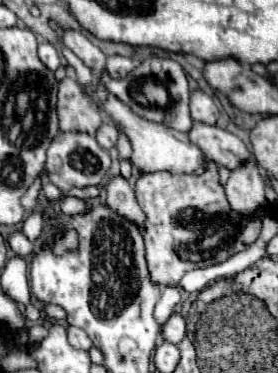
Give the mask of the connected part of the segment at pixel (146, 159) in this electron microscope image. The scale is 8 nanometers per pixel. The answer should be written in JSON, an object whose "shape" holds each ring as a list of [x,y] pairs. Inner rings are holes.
{"shape":[[[109,95],[105,105],[101,107],[129,137],[133,145],[133,155],[131,163],[137,167],[141,173],[155,173],[155,171],[171,171],[171,173],[187,173],[187,175],[201,175],[205,171],[205,165],[211,161],[199,147],[195,147],[185,133],[175,131],[171,127],[165,127],[161,123],[145,121],[139,115],[135,115],[127,105],[123,105],[115,95]]]}

